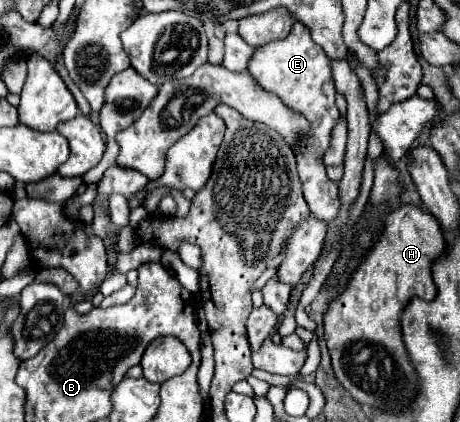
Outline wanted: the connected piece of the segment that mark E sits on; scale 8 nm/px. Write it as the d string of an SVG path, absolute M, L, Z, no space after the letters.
M293 24L291 34L281 42L269 42L255 50L247 66L249 74L267 90L277 94L289 108L301 112L309 122L311 130L307 138L297 148L297 170L303 182L303 194L311 208L311 214L329 224L339 216L341 200L339 200L339 184L329 180L325 174L323 154L331 140L331 130L339 118L339 110L335 104L335 80L331 72L331 60L327 58L325 50L317 46L309 38L309 28L303 24Z

